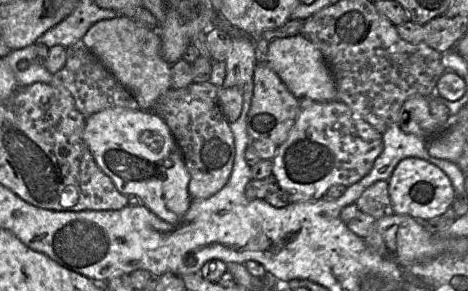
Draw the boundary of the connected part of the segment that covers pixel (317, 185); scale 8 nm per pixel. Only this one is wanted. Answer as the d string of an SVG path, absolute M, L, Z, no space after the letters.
M303 98L300 99L297 118L287 140L278 146L272 159L272 175L279 183L279 190L286 191L292 202L314 202L322 199L331 186L344 185L348 187L360 181L371 171L375 160L382 151L382 134L344 102L340 100L316 102Z

